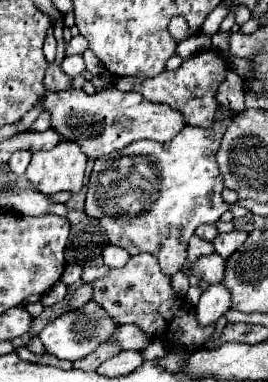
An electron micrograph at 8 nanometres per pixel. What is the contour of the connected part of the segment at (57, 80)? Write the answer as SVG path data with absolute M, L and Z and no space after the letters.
M50 63L46 69L46 77L44 77L44 85L50 91L60 91L60 89L68 89L72 85L72 79L66 77L66 73L62 73L60 65Z

